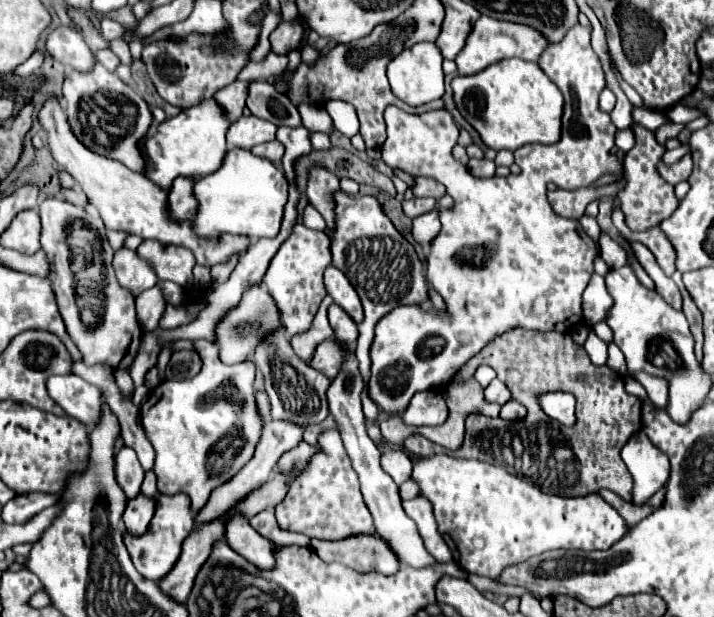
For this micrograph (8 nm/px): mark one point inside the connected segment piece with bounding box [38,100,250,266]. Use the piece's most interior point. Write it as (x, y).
(126, 201)

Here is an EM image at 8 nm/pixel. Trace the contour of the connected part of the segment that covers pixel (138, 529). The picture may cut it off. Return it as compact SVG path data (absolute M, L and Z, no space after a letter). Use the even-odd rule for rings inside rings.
M136 496L132 500L126 502L126 510L124 510L124 524L126 524L126 530L132 532L132 534L142 534L146 532L152 516L154 516L154 510L156 510L156 498L150 498L150 496Z

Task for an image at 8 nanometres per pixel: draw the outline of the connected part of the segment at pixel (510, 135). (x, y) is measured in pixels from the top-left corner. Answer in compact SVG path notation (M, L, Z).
M520 58L500 60L474 76L452 80L454 100L462 116L478 130L484 144L492 150L516 150L524 144L554 144L560 140L562 94L554 82L534 62Z

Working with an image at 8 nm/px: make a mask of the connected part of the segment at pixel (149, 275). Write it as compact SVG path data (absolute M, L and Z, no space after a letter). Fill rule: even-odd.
M122 248L116 252L114 262L112 262L114 270L116 270L116 278L120 282L120 286L132 290L132 294L140 294L152 286L156 286L158 276L152 268L152 264L148 260L142 260L134 250Z

